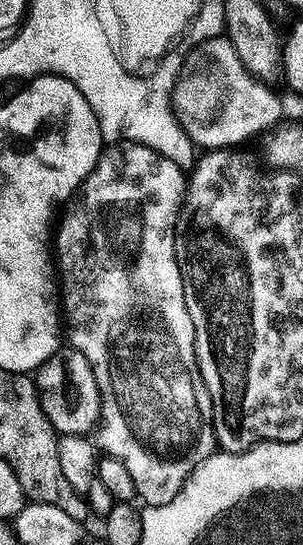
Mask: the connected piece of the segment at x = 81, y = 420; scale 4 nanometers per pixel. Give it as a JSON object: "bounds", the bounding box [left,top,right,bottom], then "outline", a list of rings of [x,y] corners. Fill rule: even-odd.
{"bounds":[33,349,101,436],"outline":[[[74,349],[56,351],[53,357],[45,360],[39,370],[34,372],[33,378],[35,387],[39,390],[41,409],[60,436],[90,436],[100,426],[101,397],[97,381],[93,377],[89,361],[85,361],[85,357],[79,351]]]}

